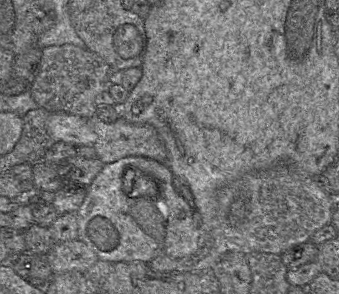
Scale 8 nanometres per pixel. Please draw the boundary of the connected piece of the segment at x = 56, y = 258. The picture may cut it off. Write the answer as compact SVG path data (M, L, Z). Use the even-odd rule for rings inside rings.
M79 239L55 243L45 256L52 274L77 271L85 273L98 260L98 256Z

